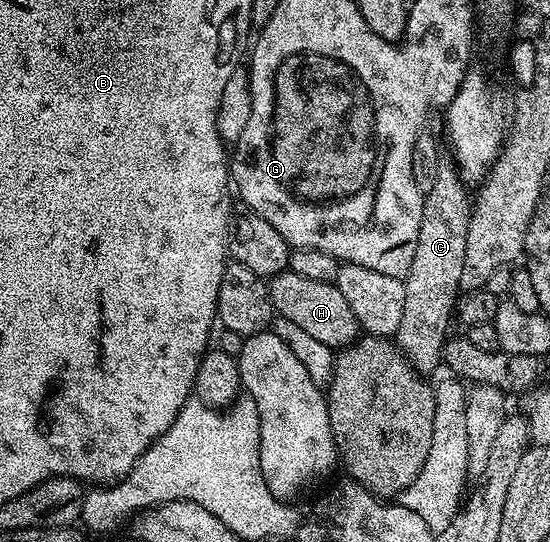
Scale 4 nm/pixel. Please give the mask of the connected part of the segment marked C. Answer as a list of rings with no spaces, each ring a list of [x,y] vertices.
[[[442,156],[438,160],[434,188],[424,195],[422,224],[418,228],[414,260],[410,264],[410,272],[403,278],[406,312],[402,316],[402,324],[398,324],[394,341],[408,363],[425,376],[432,376],[436,369],[441,369],[444,344],[450,337],[448,325],[454,322],[454,311],[462,294],[460,281],[462,264],[466,264],[466,232],[473,209],[467,189],[469,187],[461,178],[455,161]]]

